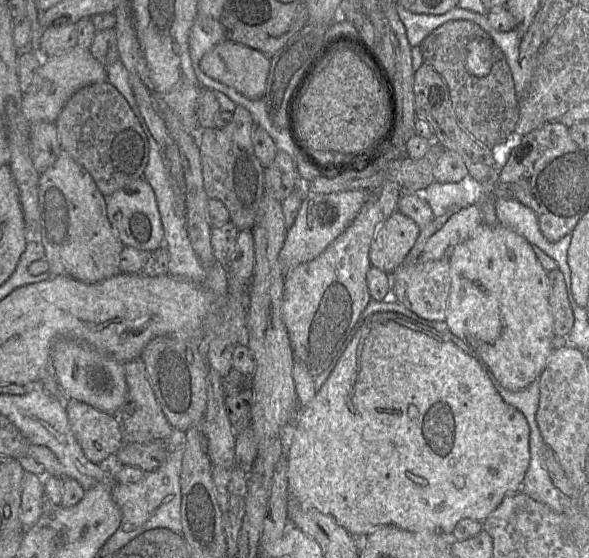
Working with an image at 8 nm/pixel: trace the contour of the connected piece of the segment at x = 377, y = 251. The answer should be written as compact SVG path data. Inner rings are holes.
M395 211L377 229L369 249L369 261L387 274L392 274L411 251L420 227L409 217Z

